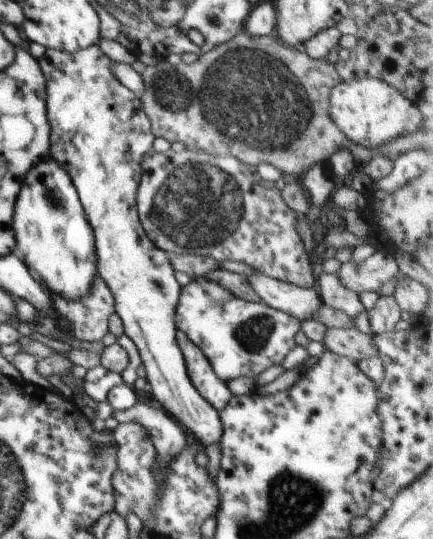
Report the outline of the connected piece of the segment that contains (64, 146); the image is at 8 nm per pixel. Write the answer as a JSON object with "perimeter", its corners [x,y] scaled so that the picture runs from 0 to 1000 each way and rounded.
{"perimeter":[[[229,83],[185,91],[176,98],[109,89],[106,98],[85,113],[106,147],[106,221],[115,228],[115,289],[162,327],[199,391],[203,414],[222,443],[226,508],[236,512],[263,549],[266,579],[282,594],[286,618],[305,629],[319,647],[337,685],[337,703],[351,720],[346,733],[409,777],[416,788],[436,796],[471,829],[485,829],[494,822],[510,826],[508,813],[517,803],[517,792],[508,781],[506,763],[457,729],[439,707],[423,655],[406,629],[404,573],[420,531],[402,512],[393,473],[342,440],[321,406],[316,354],[328,325],[326,301],[337,284],[353,276],[351,265],[358,258],[349,224],[333,210],[326,184],[263,143],[254,128],[259,111],[231,93]]]}

